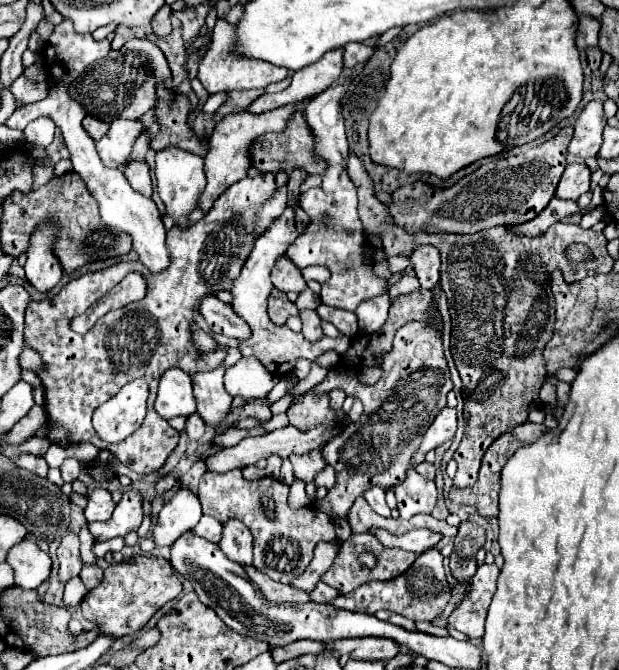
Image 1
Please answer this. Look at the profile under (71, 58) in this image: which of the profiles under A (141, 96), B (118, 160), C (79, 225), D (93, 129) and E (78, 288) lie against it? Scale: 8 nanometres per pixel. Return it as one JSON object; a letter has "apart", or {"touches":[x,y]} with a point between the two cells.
{"A":{"touches":[76,78]},"B":{"touches":[102,160]},"C":{"touches":[99,209]},"D":{"touches":[84,128]},"E":{"touches":[168,255]}}

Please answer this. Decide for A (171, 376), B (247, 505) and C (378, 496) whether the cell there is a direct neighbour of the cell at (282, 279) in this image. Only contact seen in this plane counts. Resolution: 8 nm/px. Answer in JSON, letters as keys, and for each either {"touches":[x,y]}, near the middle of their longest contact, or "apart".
{"A":"apart","B":"apart","C":"apart"}

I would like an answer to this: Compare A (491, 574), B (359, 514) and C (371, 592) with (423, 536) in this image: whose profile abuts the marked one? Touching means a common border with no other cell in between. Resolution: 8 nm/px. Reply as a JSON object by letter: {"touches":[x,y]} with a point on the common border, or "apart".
{"A":"apart","B":{"touches":[383,528]},"C":{"touches":[426,550]}}

